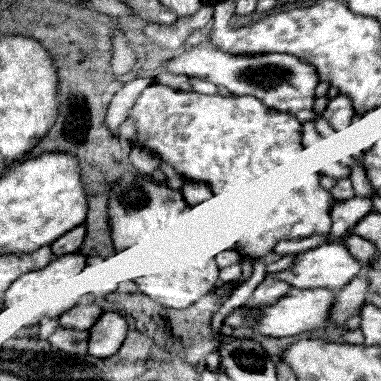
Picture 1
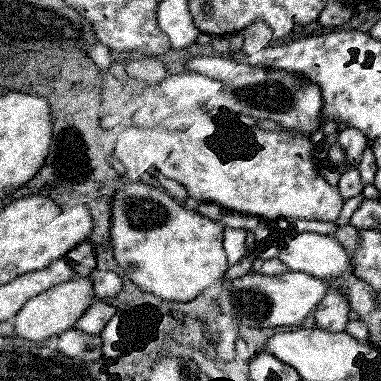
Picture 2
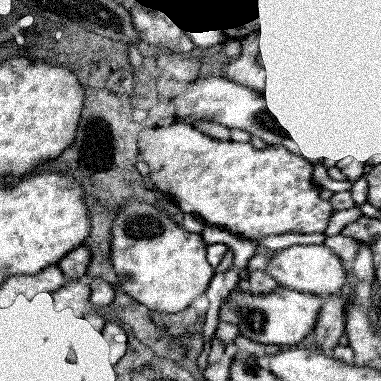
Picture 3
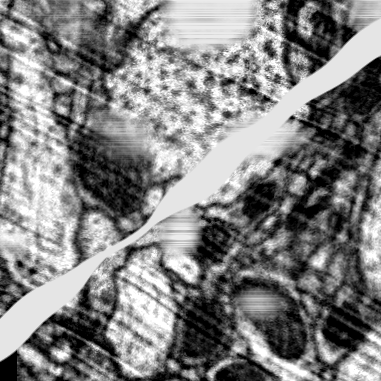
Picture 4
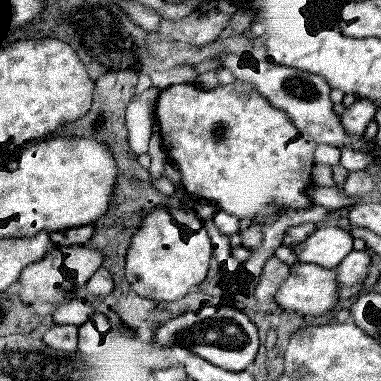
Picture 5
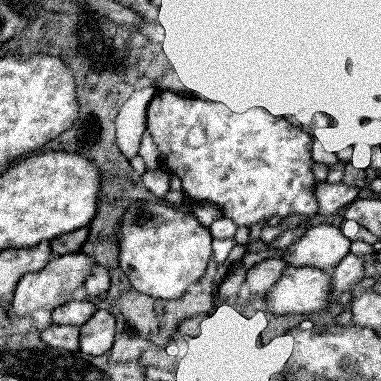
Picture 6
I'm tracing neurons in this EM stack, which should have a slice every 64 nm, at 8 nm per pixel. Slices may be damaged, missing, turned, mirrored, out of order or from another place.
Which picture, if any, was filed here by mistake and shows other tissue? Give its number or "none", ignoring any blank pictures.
4

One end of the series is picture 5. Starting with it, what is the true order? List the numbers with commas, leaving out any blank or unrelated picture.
5, 6, 1, 3, 2

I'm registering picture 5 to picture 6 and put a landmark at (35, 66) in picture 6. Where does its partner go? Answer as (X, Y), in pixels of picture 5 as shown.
(42, 52)

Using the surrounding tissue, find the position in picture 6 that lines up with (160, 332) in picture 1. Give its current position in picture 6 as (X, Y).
(153, 324)

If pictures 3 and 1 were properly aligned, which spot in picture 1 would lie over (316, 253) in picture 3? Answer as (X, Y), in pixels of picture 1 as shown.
(323, 254)

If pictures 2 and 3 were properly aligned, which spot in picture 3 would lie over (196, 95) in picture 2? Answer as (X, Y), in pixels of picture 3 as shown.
(217, 97)

